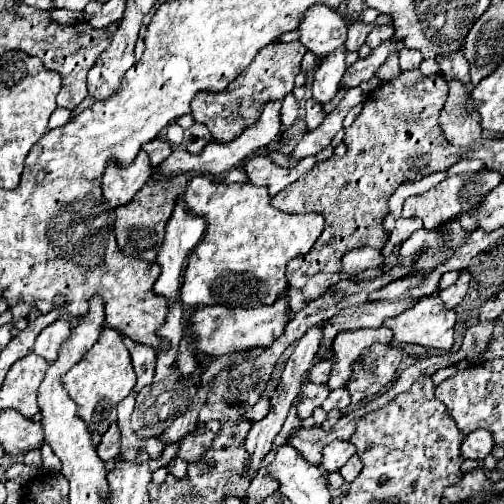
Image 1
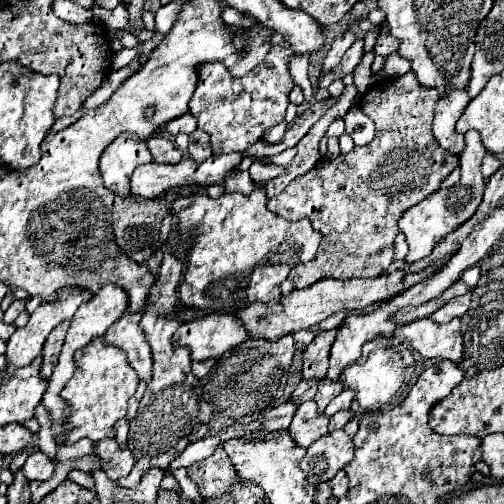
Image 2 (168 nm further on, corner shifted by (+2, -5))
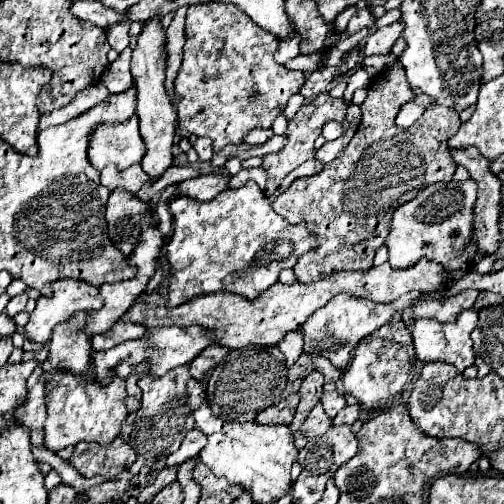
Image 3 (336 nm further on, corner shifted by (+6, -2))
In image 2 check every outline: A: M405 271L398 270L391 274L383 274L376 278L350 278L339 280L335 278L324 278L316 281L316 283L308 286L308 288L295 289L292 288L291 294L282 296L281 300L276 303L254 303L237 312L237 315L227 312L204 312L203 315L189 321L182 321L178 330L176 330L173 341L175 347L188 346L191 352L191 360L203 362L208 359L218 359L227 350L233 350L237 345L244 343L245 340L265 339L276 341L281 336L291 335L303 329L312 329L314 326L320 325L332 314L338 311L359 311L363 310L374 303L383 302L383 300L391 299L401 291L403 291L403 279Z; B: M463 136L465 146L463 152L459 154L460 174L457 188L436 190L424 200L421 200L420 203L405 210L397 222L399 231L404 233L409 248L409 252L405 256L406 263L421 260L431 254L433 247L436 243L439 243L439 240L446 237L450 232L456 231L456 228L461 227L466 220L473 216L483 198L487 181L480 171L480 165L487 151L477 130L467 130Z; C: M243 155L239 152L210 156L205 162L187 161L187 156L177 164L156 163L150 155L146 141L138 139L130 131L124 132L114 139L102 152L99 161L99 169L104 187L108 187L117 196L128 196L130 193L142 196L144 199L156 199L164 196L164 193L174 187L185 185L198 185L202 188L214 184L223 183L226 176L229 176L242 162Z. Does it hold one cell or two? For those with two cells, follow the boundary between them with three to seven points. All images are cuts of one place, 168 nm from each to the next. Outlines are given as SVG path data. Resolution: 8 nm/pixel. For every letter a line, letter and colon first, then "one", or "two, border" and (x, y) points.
A: two, border (237, 315), (240, 322), (252, 336)
B: one
C: two, border (152, 161), (143, 163), (133, 170), (129, 177), (131, 192)

